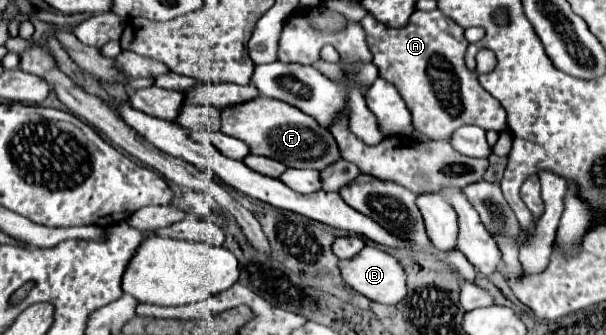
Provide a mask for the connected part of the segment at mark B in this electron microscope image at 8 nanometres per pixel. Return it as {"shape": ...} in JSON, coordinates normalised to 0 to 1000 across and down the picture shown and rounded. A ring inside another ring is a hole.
{"shape":[[[602,734],[589,764],[576,770],[576,776],[563,776],[559,782],[566,836],[589,866],[592,878],[606,884],[616,901],[629,901],[629,907],[655,907],[668,890],[672,878],[672,818],[665,806],[665,794],[655,782],[655,770],[649,770],[645,758],[619,740],[619,734]]]}

